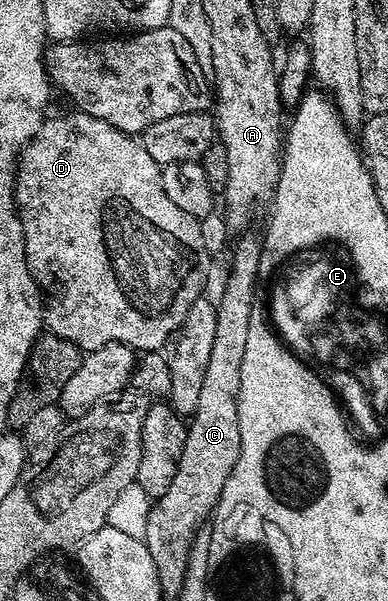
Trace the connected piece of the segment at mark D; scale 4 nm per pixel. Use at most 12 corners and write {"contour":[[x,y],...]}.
{"contour":[[46,117],[17,215],[48,333],[160,351],[201,223],[134,135]]}

